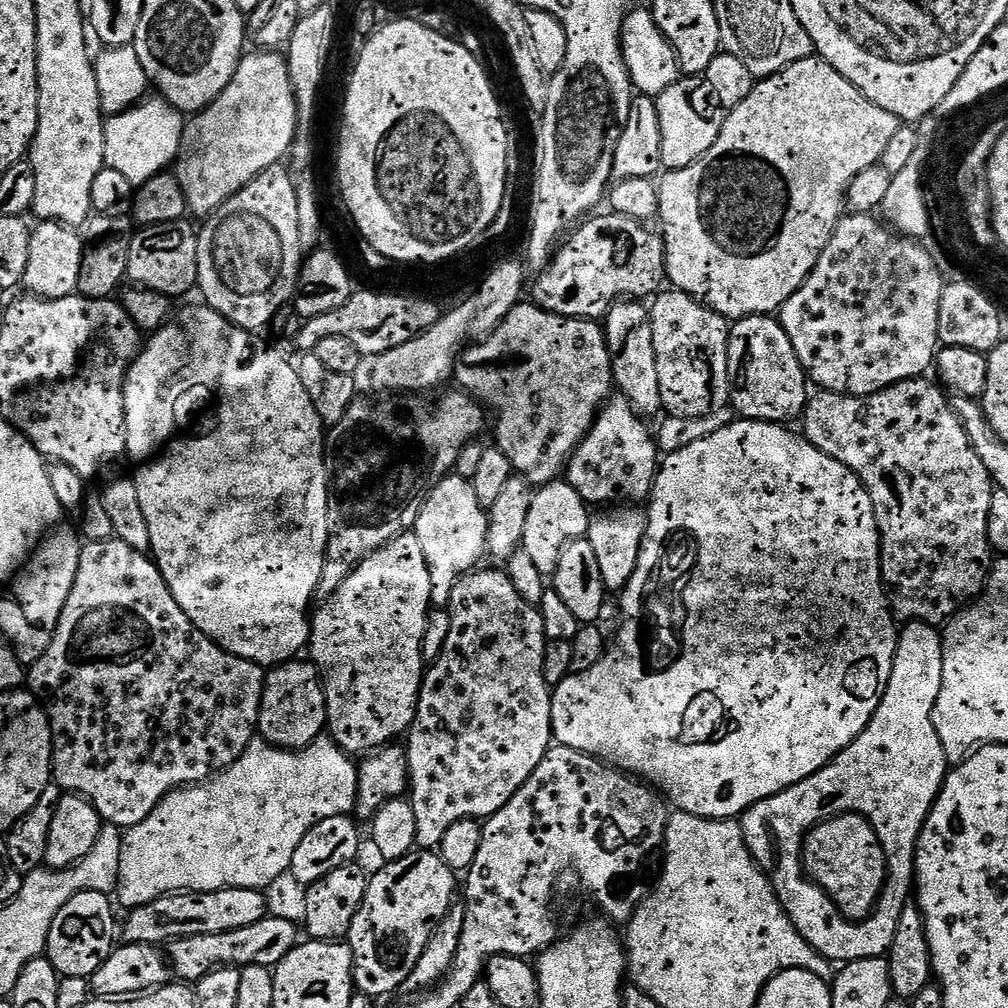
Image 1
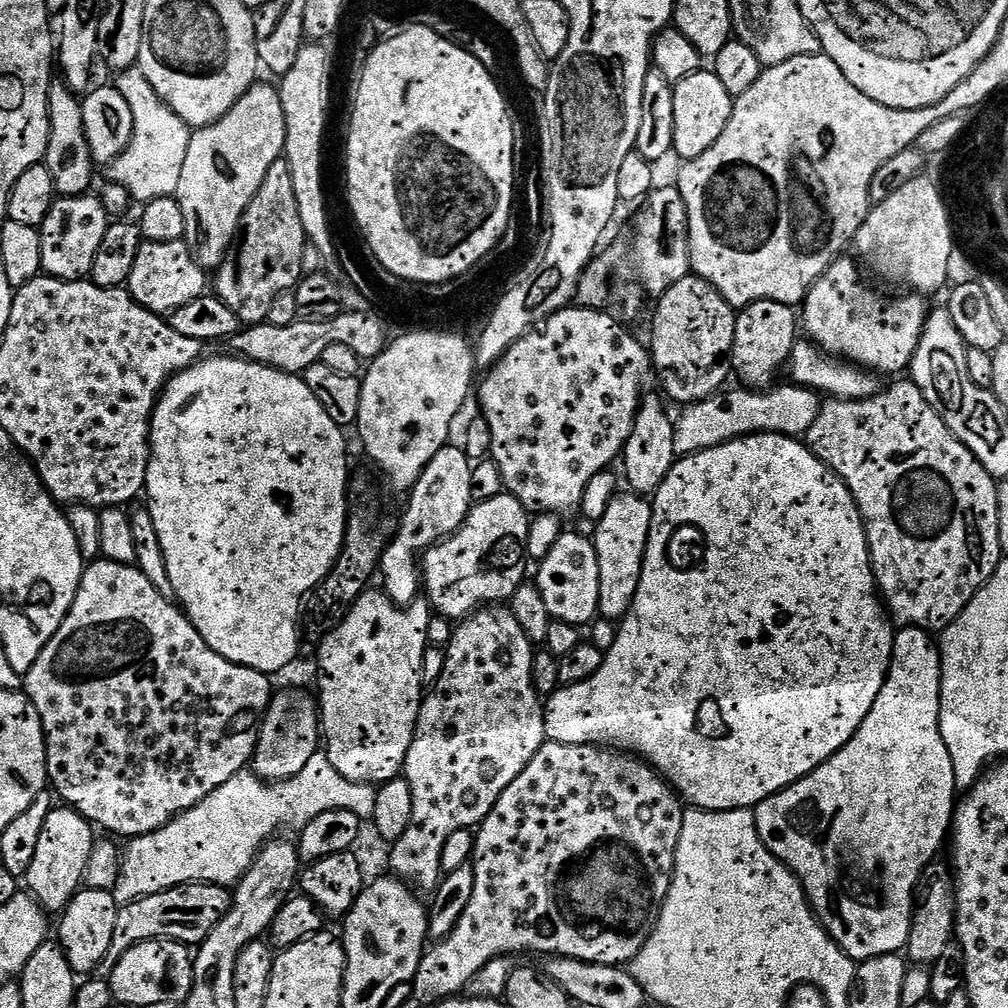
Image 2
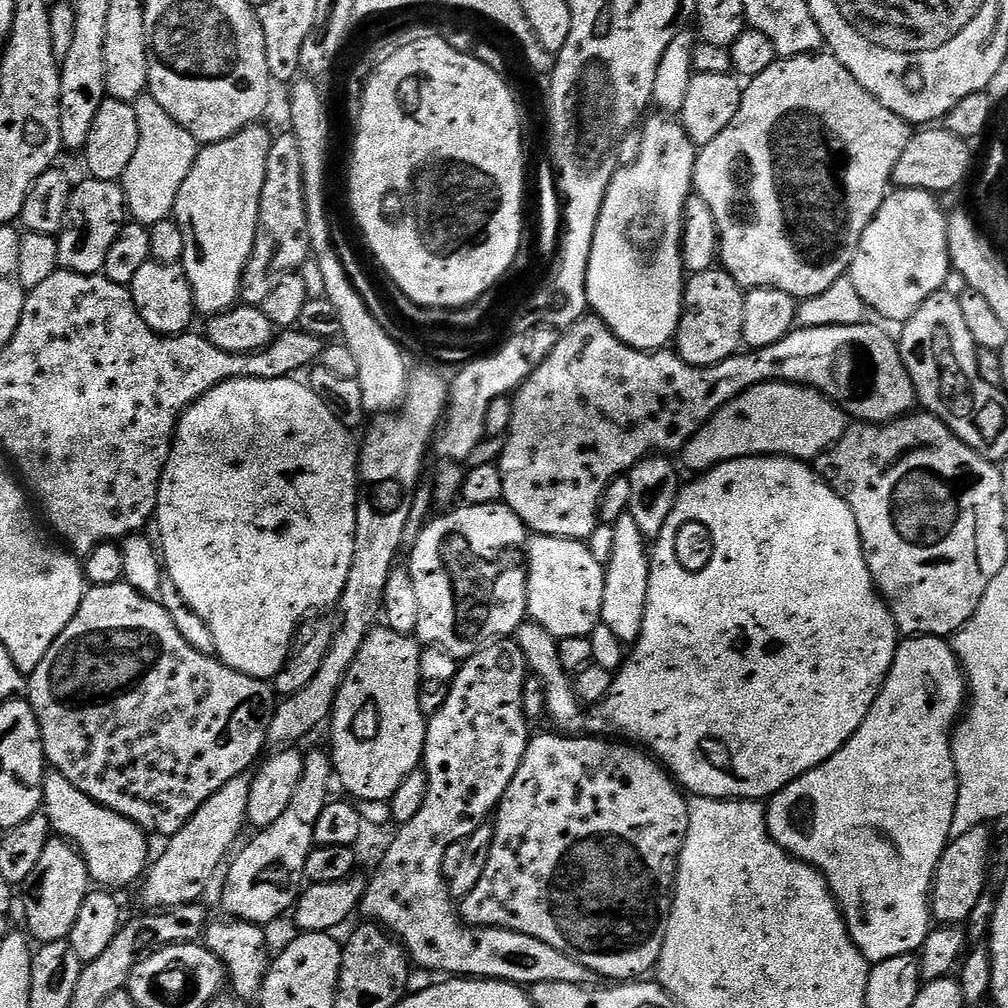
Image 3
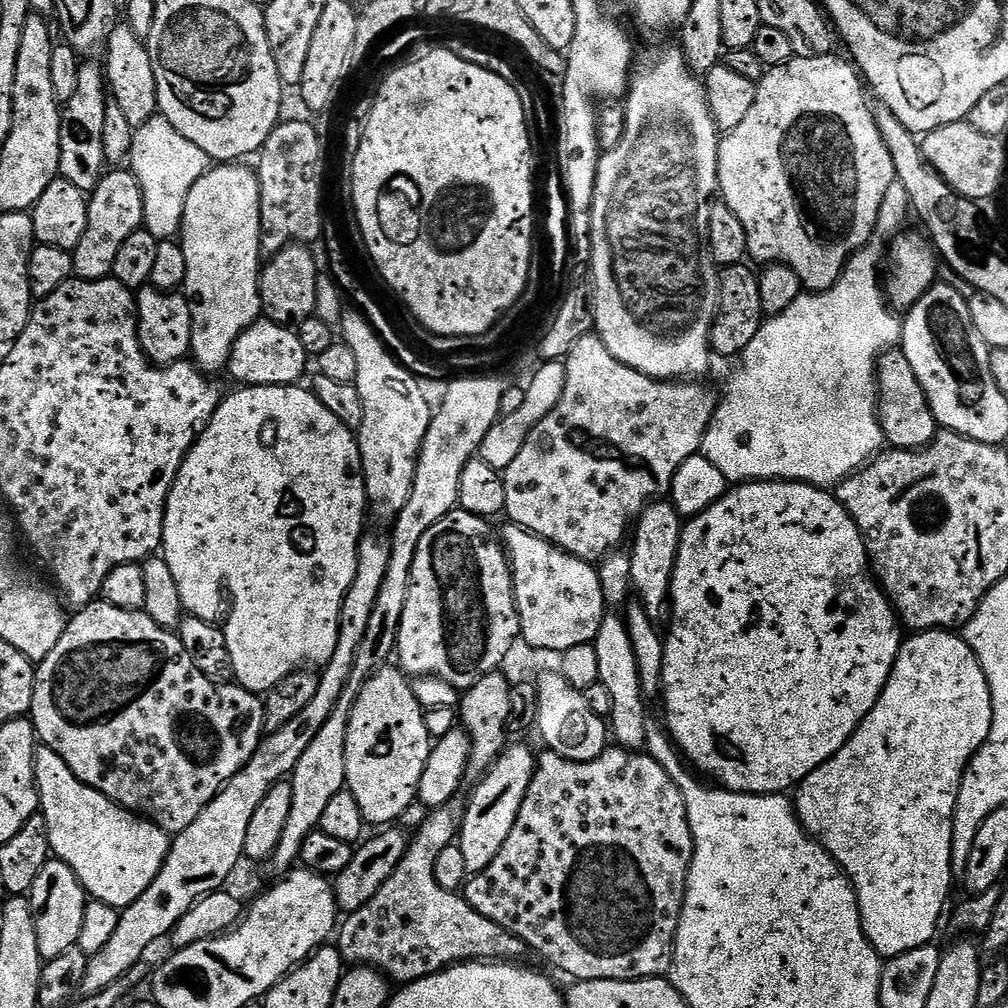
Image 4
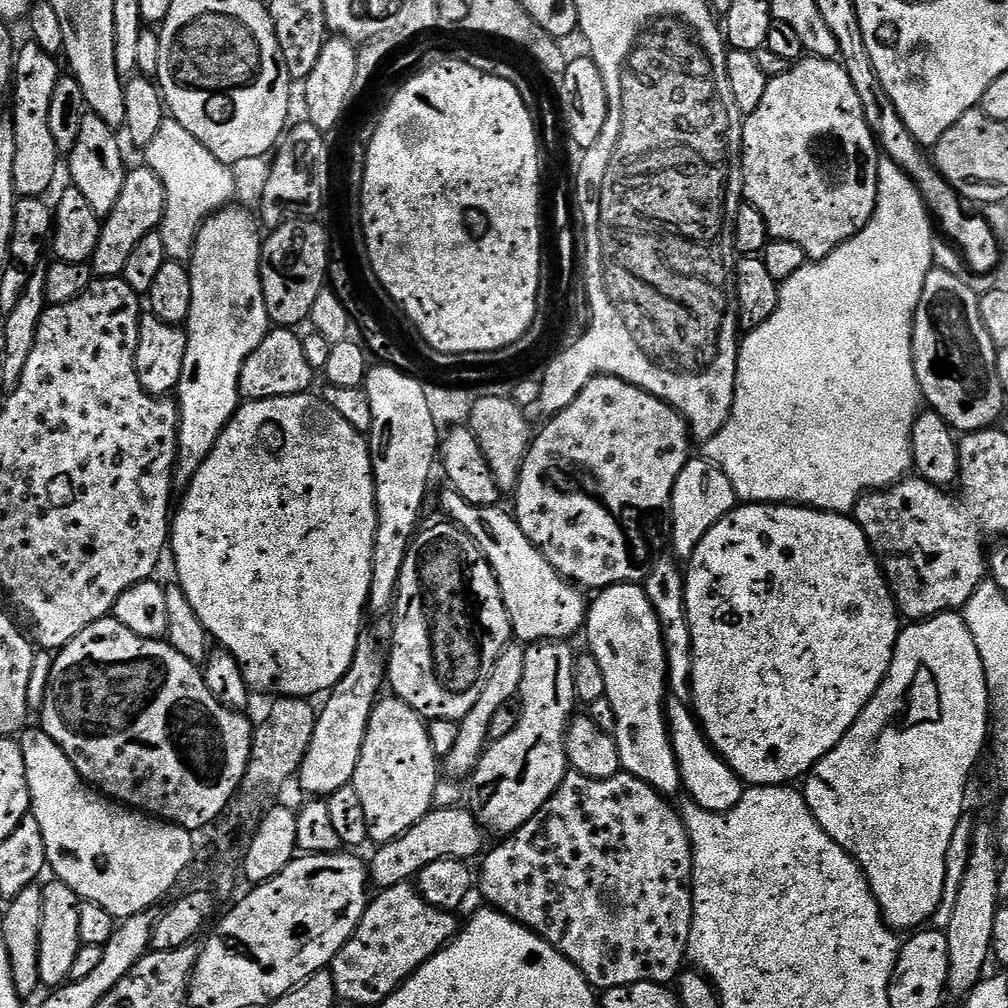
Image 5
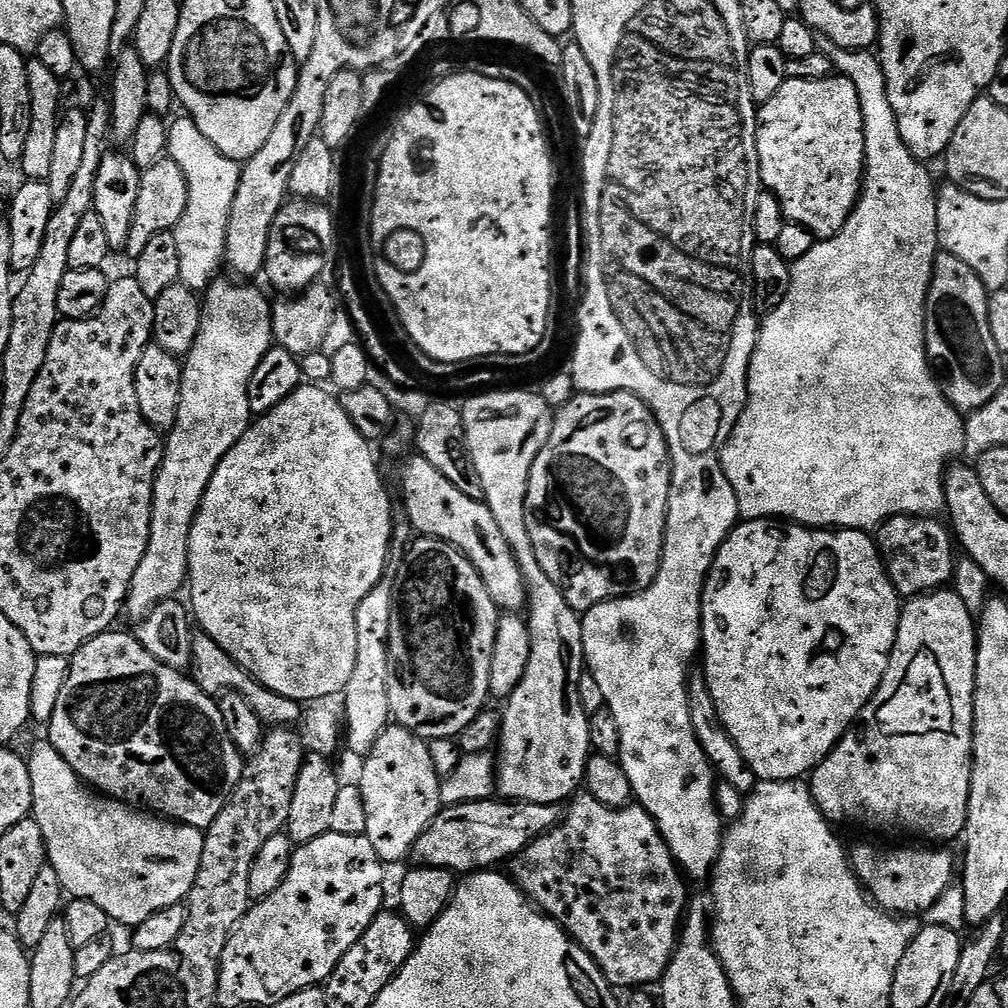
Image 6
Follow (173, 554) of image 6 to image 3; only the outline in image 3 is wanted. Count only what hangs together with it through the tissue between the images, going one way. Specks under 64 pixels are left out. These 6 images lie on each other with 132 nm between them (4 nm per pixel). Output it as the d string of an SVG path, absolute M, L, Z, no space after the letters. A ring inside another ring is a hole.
M260 122L251 124L228 140L203 145L197 151L196 161L186 182L182 182L182 190L178 190L174 219L186 242L182 261L184 273L192 287L197 313L204 318L216 316L227 308L235 308L240 300L240 283L244 277L244 269L248 267L248 259L256 245L262 186L266 182L266 158L270 158L270 146L274 139L273 133L268 133L262 125Z

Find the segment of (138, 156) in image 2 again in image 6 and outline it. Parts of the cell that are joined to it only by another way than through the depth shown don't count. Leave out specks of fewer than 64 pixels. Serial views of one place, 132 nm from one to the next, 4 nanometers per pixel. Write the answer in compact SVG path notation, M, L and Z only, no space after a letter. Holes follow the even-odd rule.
M180 114L168 126L168 154L167 159L178 162L182 174L186 174L186 214L172 229L174 242L178 245L179 283L200 294L212 283L216 272L224 264L224 247L226 246L226 230L230 218L230 206L234 206L234 194L238 194L238 182L242 171L241 161L226 158L198 130L192 117Z

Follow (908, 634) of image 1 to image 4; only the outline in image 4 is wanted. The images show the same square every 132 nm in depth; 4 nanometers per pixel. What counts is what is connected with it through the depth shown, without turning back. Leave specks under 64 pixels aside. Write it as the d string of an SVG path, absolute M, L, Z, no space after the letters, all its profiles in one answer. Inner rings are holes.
M929 630L916 632L905 639L900 646L900 653L888 676L886 686L874 702L874 710L866 714L866 718L854 730L854 734L838 749L822 766L818 766L803 780L794 792L794 807L800 823L808 831L813 840L826 849L836 859L838 866L848 876L848 881L856 891L860 903L862 930L874 946L874 950L882 958L901 956L910 950L918 950L922 946L933 943L937 938L936 927L940 924L940 915L948 904L948 895L952 892L952 819L958 802L958 790L968 769L973 754L986 742L992 725L992 699L990 686L986 682L986 674L970 646L964 641L963 635L952 630Z

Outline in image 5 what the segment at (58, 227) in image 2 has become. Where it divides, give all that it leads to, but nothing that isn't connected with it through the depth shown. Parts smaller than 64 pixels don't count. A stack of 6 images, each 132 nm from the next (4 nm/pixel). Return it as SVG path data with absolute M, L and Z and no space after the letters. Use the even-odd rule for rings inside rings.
M140 166L127 173L122 182L122 192L118 194L118 200L114 202L114 208L103 217L100 225L100 237L98 246L94 250L90 267L93 277L96 278L120 278L123 277L126 258L130 258L134 246L146 238L146 234L159 229L164 217L166 206L166 194L158 174L147 166Z

